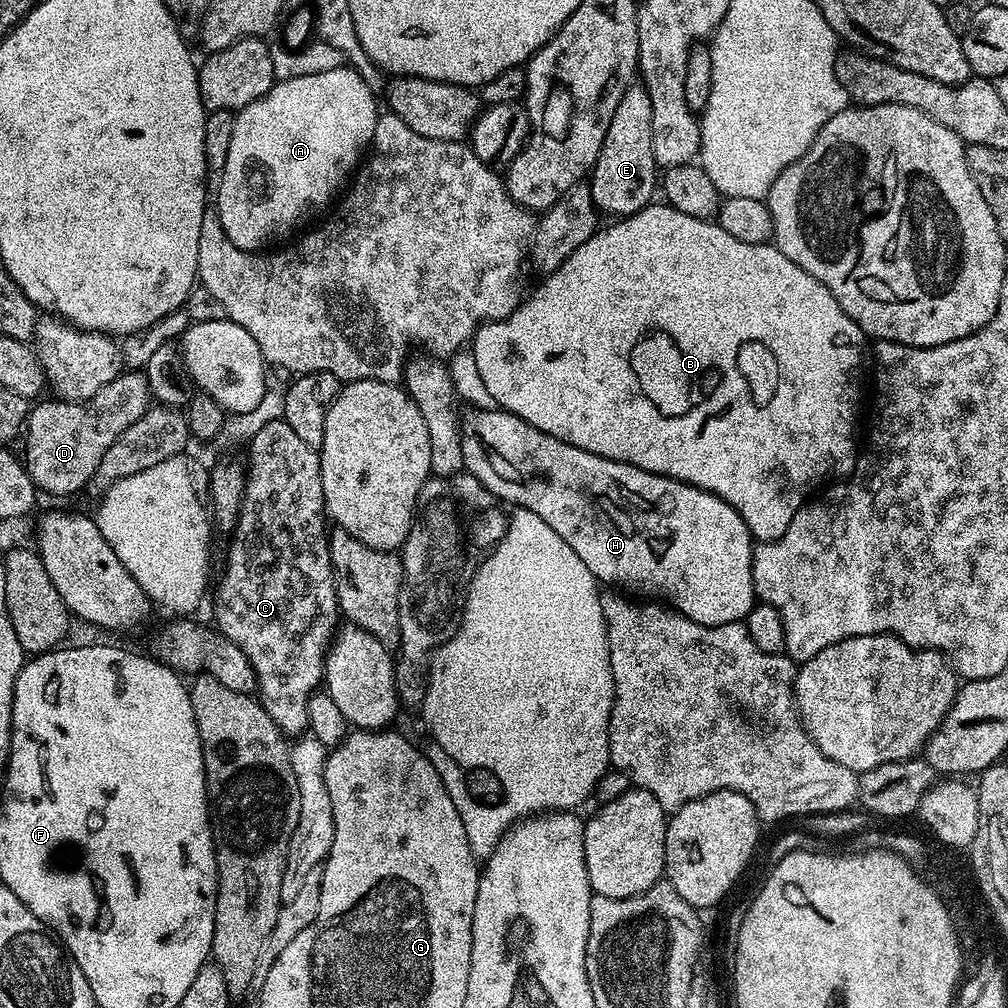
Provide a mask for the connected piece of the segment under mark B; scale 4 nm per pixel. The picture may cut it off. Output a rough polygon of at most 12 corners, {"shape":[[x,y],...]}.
{"shape":[[653,202],[470,351],[757,541],[856,469],[864,331]]}

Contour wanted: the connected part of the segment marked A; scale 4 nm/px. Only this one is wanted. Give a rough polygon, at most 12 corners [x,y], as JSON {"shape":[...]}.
{"shape":[[355,68],[235,113],[214,205],[260,252],[327,213],[371,145]]}

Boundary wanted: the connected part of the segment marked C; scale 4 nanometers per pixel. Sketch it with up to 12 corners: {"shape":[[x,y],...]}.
{"shape":[[247,448],[216,624],[285,737],[340,604],[320,454]]}

